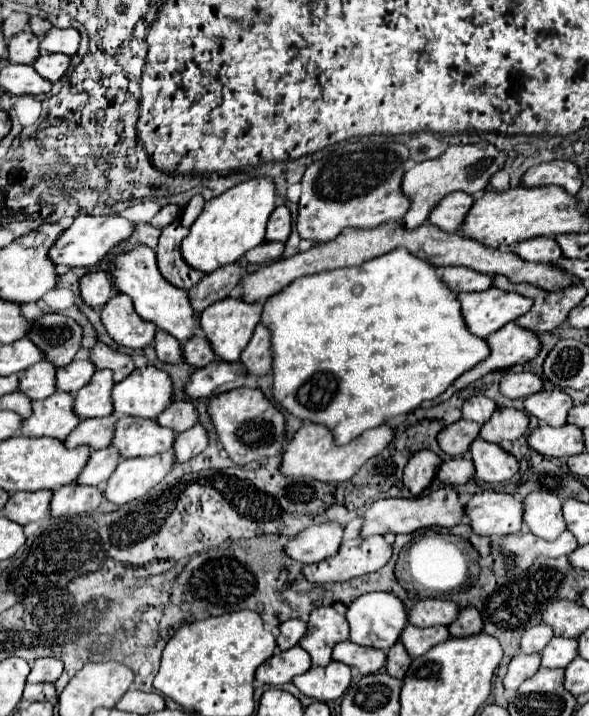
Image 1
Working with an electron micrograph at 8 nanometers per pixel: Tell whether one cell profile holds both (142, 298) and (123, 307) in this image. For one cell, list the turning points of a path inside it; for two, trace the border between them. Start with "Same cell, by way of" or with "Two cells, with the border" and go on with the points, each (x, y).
Two cells, with the border (118, 292), (126, 293), (131, 297), (135, 311), (145, 321), (152, 321), (152, 324), (155, 324), (158, 330)

